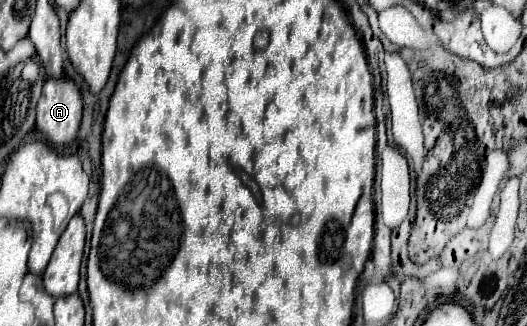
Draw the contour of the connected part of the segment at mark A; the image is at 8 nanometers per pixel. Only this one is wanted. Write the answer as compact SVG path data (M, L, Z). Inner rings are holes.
M48 78L36 108L36 128L52 144L68 144L76 138L82 116L82 92L70 78Z

